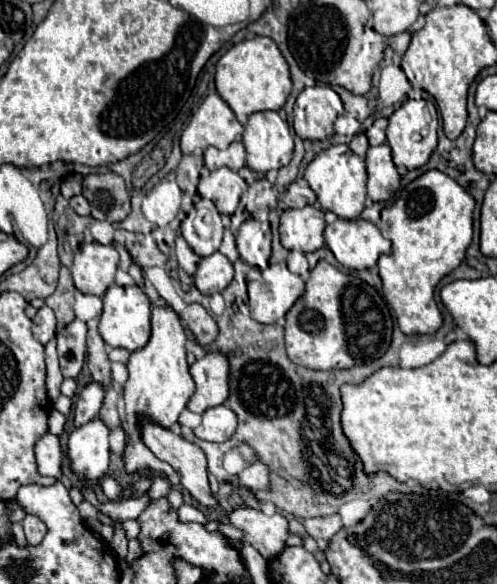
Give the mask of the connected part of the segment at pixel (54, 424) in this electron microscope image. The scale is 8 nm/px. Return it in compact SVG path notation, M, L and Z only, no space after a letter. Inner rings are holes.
M52 409L52 413L50 413L50 419L48 419L50 433L54 433L54 435L60 435L60 433L64 431L64 423L66 423L64 415L62 415L62 413L58 413L56 409Z

